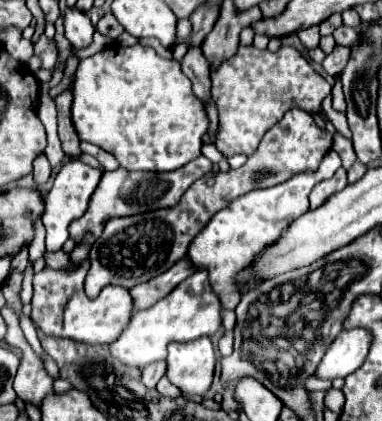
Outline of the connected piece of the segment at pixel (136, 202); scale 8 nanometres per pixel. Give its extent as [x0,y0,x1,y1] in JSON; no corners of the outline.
[68,155,212,242]

